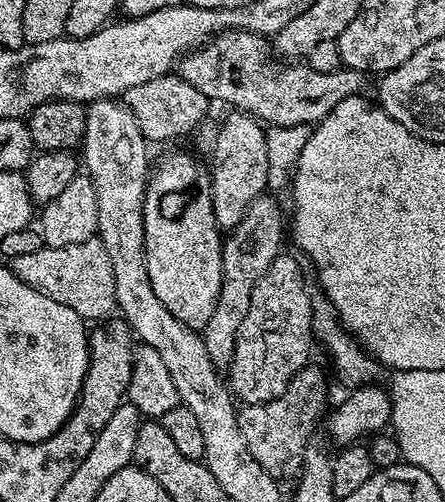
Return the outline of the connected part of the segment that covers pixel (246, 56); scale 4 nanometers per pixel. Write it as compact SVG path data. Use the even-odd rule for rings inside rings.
M222 31L219 35L214 35L211 41L206 41L197 48L196 51L190 51L188 55L184 56L179 63L179 74L183 81L187 81L187 85L195 85L195 89L199 89L199 93L203 93L203 97L207 97L211 101L217 99L221 103L230 103L233 109L236 109L241 113L248 113L253 116L254 119L260 121L262 124L271 127L290 127L291 125L316 125L322 123L324 119L328 117L330 113L335 109L335 105L339 105L339 101L343 101L347 97L352 95L362 94L366 89L365 79L367 79L366 72L363 71L351 71L348 69L342 69L340 71L332 71L331 73L315 73L315 69L311 69L308 65L302 65L300 62L293 61L288 65L281 65L285 67L276 67L272 63L272 59L275 59L274 52L271 50L271 43L266 36L256 35L250 31Z

